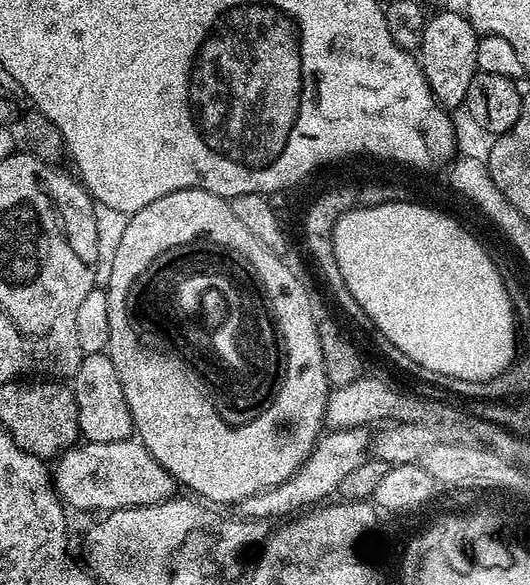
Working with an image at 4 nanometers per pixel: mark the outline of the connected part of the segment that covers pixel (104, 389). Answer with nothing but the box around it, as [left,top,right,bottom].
[72,354,136,443]

